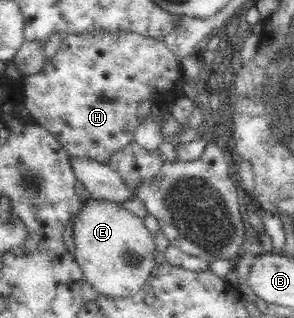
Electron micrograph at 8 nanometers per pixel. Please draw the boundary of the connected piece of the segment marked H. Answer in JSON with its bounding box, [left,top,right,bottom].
[24,28,184,164]

